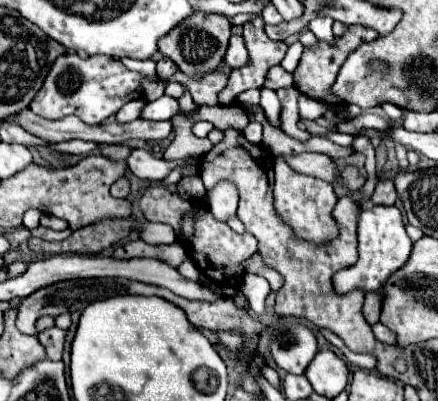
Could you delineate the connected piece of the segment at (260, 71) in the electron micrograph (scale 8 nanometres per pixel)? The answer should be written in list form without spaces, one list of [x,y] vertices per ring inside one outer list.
[[[261,16],[243,24],[243,40],[249,50],[249,64],[229,74],[229,84],[221,92],[221,104],[235,104],[239,92],[249,88],[263,88],[265,76],[271,66],[279,64],[287,52],[285,42],[275,42],[265,36],[265,22]]]

